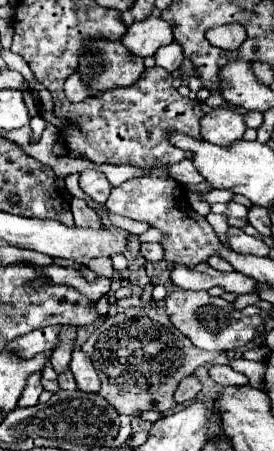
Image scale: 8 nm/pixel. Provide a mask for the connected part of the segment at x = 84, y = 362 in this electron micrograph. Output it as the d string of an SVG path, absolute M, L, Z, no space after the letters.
M74 348L70 370L76 378L76 384L82 392L98 392L100 390L100 378L92 366L92 360L88 360L88 354L80 348Z

